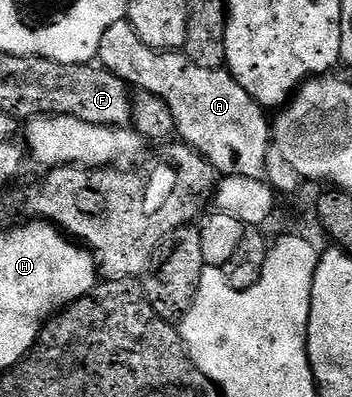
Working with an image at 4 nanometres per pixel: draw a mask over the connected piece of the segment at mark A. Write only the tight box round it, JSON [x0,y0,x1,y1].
[97,18,273,180]

